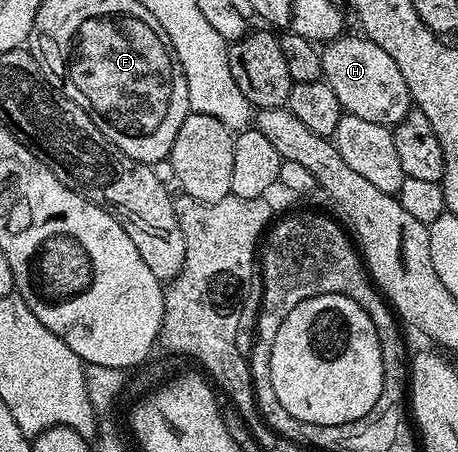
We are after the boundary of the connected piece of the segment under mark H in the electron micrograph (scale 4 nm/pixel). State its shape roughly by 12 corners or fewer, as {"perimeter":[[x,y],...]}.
{"perimeter":[[366,36],[322,49],[342,109],[396,126],[411,109],[399,66]]}

